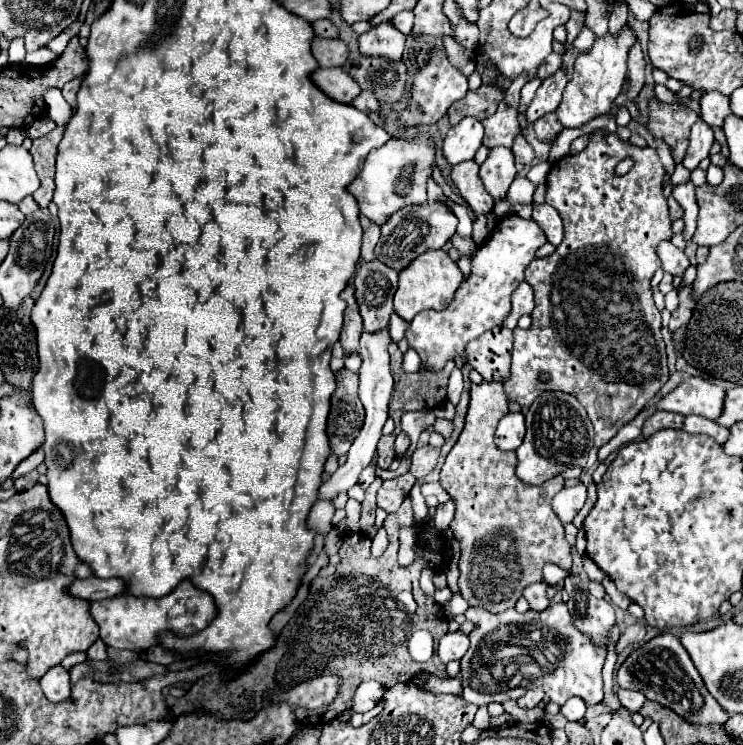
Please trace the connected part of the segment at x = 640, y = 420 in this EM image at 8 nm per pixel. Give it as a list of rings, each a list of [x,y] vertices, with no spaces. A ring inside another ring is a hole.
[[[652,406],[652,408],[644,410],[644,412],[640,412],[632,422],[628,422],[606,446],[600,448],[600,452],[598,452],[598,462],[604,462],[604,460],[608,458],[608,454],[614,452],[614,450],[618,450],[622,444],[628,444],[628,442],[640,438],[640,430],[642,430],[642,424],[644,424],[646,416],[650,416],[650,414],[654,414],[654,412],[656,412],[656,408]]]

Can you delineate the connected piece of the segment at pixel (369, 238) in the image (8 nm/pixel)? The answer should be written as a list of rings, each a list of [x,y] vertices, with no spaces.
[[[362,220],[362,230],[364,230],[364,238],[362,238],[362,254],[360,254],[360,260],[362,262],[370,262],[374,260],[374,246],[380,238],[380,228],[374,224],[374,222],[368,222],[368,220]]]

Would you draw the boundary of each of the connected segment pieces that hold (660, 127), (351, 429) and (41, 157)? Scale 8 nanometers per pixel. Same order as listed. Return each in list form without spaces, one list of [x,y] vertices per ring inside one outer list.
[[[650,98],[648,102],[646,128],[654,134],[654,138],[662,140],[670,148],[674,164],[682,162],[688,148],[690,128],[696,120],[698,114],[684,104],[666,104],[656,98]]]
[[[342,368],[336,374],[338,388],[332,396],[332,410],[328,416],[328,438],[332,454],[346,454],[358,436],[364,420],[364,408],[358,398],[358,374]]]
[[[56,126],[50,134],[36,138],[30,154],[34,158],[36,164],[36,172],[40,178],[40,188],[32,194],[34,200],[38,202],[40,208],[46,208],[52,202],[52,194],[54,194],[54,160],[56,160],[56,148],[58,142],[62,138],[62,126]]]

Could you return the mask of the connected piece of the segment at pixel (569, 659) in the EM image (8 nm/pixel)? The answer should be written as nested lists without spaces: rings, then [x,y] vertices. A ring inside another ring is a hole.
[[[564,602],[550,604],[542,612],[528,610],[524,614],[518,614],[516,610],[490,614],[484,608],[468,608],[464,616],[470,622],[478,624],[478,628],[474,628],[470,632],[470,648],[462,658],[462,670],[460,670],[462,680],[464,680],[462,698],[466,702],[472,702],[476,706],[486,706],[490,702],[518,700],[522,694],[526,694],[526,690],[530,690],[534,686],[542,688],[546,692],[546,696],[560,706],[572,696],[586,700],[588,706],[602,702],[602,698],[604,698],[602,666],[604,666],[604,658],[606,658],[606,648],[602,648],[600,644],[594,644],[590,640],[590,636],[582,636],[582,632],[578,632],[578,628],[574,628],[572,616]],[[506,632],[510,632],[510,638],[526,638],[528,642],[532,642],[536,646],[534,656],[532,656],[534,670],[530,670],[530,672],[526,670],[524,672],[526,676],[512,676],[512,680],[506,682],[506,688],[496,688],[496,680],[478,680],[478,658],[476,656],[478,656],[478,648],[482,648],[482,640],[486,640],[486,636],[506,636]],[[538,646],[546,646],[546,652],[544,652],[544,648],[538,648]]]

